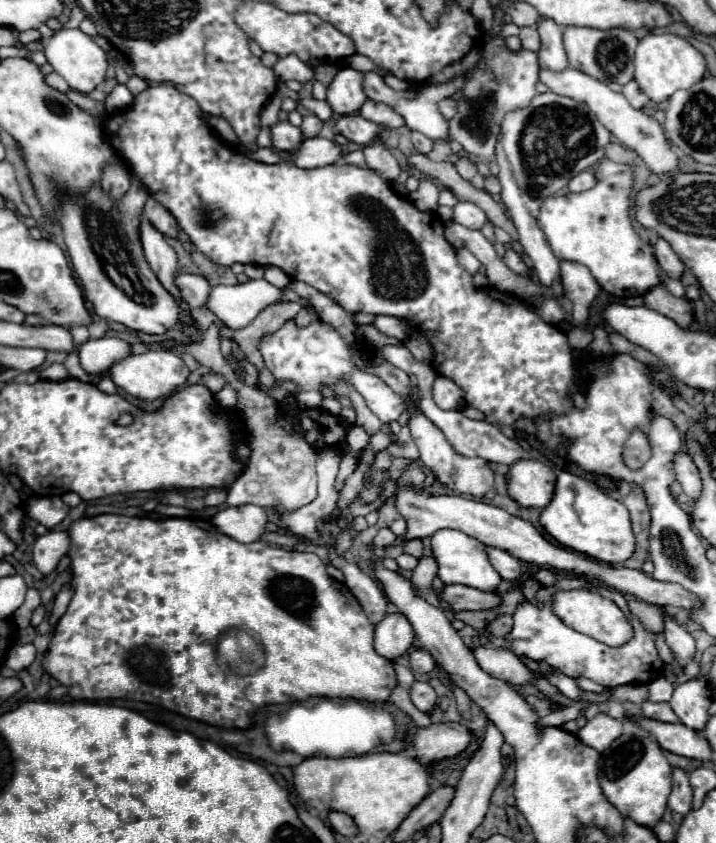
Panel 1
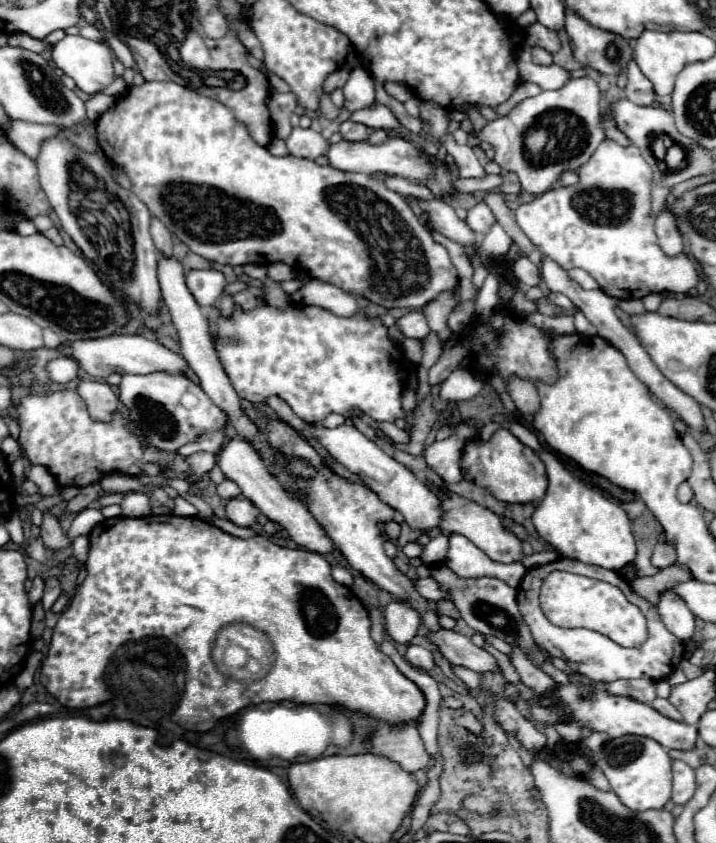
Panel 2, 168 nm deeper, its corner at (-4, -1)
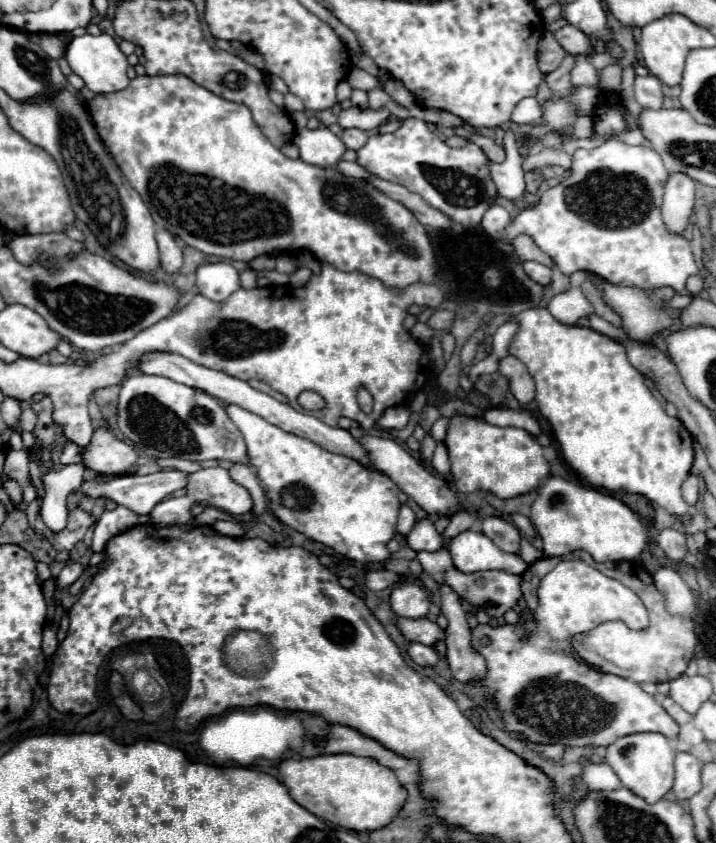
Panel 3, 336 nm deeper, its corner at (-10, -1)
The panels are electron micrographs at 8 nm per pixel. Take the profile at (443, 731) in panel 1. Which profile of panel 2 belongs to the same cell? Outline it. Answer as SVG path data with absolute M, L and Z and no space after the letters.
M382 724L372 732L368 744L370 744L368 752L398 762L406 772L426 768L430 760L416 726Z

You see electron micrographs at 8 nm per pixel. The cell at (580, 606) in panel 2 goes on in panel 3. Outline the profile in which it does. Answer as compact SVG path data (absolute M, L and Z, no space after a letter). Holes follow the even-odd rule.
M564 560L552 572L548 572L538 588L538 610L536 620L516 626L482 626L478 624L472 630L472 646L486 658L488 674L484 680L484 690L466 686L464 692L468 696L478 694L492 694L498 700L498 710L504 720L504 728L508 732L520 732L528 742L536 744L570 744L570 746L608 746L622 736L636 734L636 732L658 732L666 738L676 738L680 726L676 720L650 696L646 694L636 682L624 680L614 674L598 674L596 670L588 668L586 662L576 660L570 645L570 636L592 630L602 622L621 620L628 626L638 626L638 630L648 628L648 610L642 600L626 588L622 582L604 576L596 568L588 566L582 560ZM532 632L532 634L530 634ZM524 636L526 642L524 642ZM482 638L490 638L490 644L482 644Z

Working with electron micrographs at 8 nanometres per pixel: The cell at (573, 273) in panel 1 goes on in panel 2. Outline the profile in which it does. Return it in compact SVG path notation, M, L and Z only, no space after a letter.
M572 268L572 270L568 270L568 274L570 274L570 278L572 278L574 282L578 282L584 290L596 290L596 288L598 288L598 282L596 282L586 270L582 270L582 268Z

